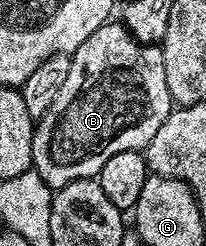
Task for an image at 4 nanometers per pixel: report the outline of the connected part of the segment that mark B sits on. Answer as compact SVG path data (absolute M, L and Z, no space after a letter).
M123 22L104 23L70 56L70 73L58 91L50 109L46 109L32 132L32 167L46 181L46 185L59 189L70 181L99 176L102 165L114 153L143 152L149 141L162 129L162 121L174 109L170 90L166 85L166 68L160 45L145 43L136 38Z

